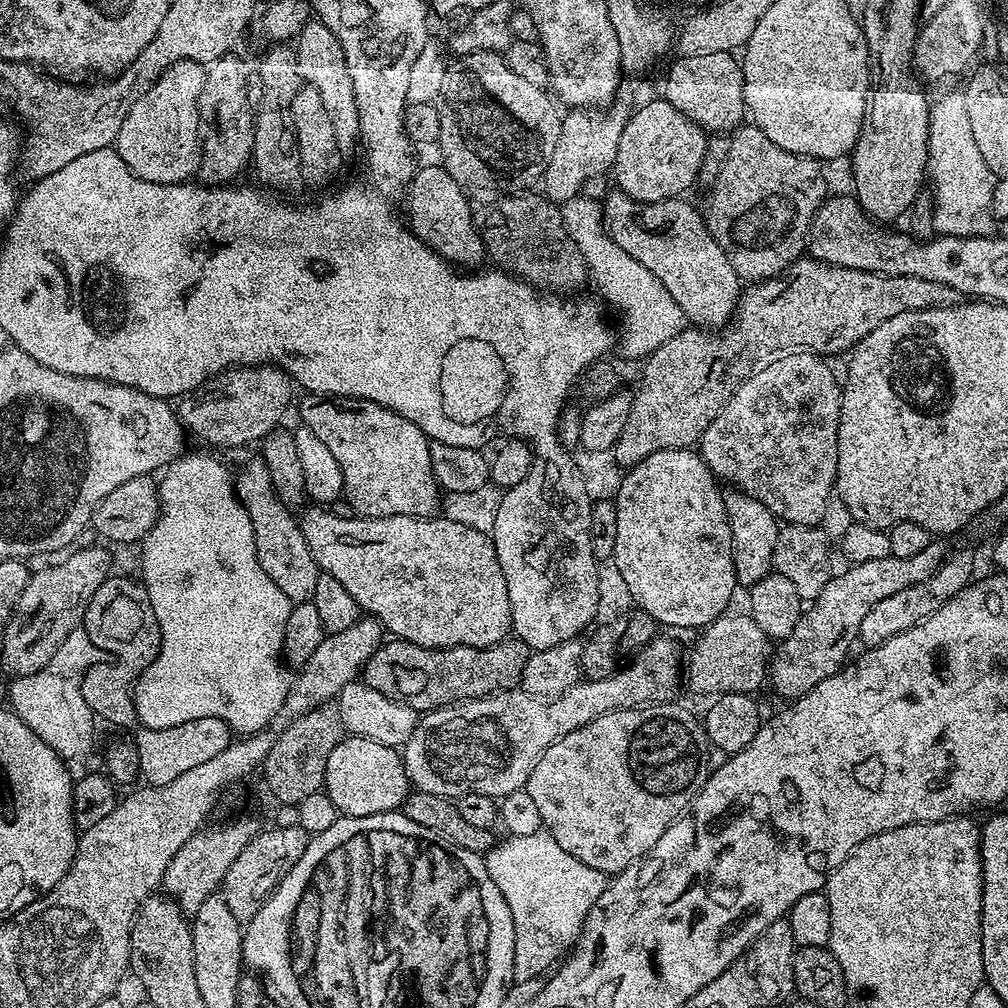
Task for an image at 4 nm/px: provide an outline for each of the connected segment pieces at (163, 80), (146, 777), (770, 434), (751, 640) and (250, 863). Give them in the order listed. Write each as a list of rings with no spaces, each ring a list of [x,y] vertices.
[[[179,60],[160,75],[130,106],[122,130],[114,145],[117,154],[138,178],[159,184],[182,184],[193,179],[200,162],[202,125],[198,114],[198,94],[206,83],[205,65],[193,60]]]
[[[194,718],[176,724],[173,728],[140,726],[137,729],[134,741],[140,759],[140,776],[145,785],[153,788],[166,786],[174,782],[174,778],[186,774],[186,770],[190,770],[193,766],[222,754],[222,750],[226,750],[226,746],[234,739],[232,729],[226,722],[222,722],[222,718]]]
[[[797,350],[777,356],[765,368],[758,370],[751,378],[740,383],[736,393],[726,402],[726,406],[722,406],[718,418],[714,418],[714,422],[710,422],[710,426],[698,441],[698,451],[708,463],[708,468],[712,471],[713,476],[723,481],[725,485],[728,483],[728,486],[735,486],[746,494],[758,498],[758,502],[762,502],[762,506],[769,508],[775,514],[777,521],[780,522],[819,525],[820,519],[828,512],[828,499],[833,499],[834,496],[836,471],[838,470],[838,426],[840,425],[842,384],[838,376],[836,380],[836,376],[828,364],[831,363],[825,357],[811,350]]]
[[[725,614],[719,616],[714,623],[699,633],[700,636],[692,644],[692,649],[686,652],[686,688],[697,692],[700,696],[715,698],[724,696],[727,692],[747,692],[749,694],[759,693],[759,688],[766,684],[766,677],[770,672],[770,661],[774,651],[773,641],[758,626],[758,622],[752,620],[751,615],[732,616]]]
[[[299,824],[278,828],[275,826],[265,827],[256,833],[256,836],[248,843],[246,850],[238,854],[238,858],[230,870],[226,870],[226,878],[222,885],[222,895],[226,906],[230,906],[230,914],[238,918],[241,925],[248,924],[254,914],[266,902],[266,898],[282,882],[282,878],[302,858],[302,850],[306,850],[310,839],[308,832],[302,830]]]

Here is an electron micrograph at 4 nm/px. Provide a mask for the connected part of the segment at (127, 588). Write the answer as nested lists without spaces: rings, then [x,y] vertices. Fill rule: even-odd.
[[[109,575],[108,580],[98,586],[94,598],[90,598],[82,625],[90,642],[98,646],[101,654],[108,655],[109,652],[116,664],[90,669],[82,678],[82,698],[86,698],[86,706],[90,706],[92,715],[103,723],[105,720],[116,728],[132,728],[138,724],[134,685],[160,652],[160,627],[143,583],[136,578],[131,580],[128,576],[116,575]]]

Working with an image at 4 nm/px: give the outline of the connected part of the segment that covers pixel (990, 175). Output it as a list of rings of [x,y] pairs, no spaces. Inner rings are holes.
[[[963,95],[948,96],[945,100],[940,100],[931,105],[930,108],[930,134],[928,135],[928,176],[936,183],[934,187],[935,207],[936,207],[936,229],[935,231],[942,236],[990,236],[994,232],[994,221],[992,219],[992,199],[998,177],[986,166],[982,153],[979,152],[978,146],[974,143],[974,130],[970,130],[970,114],[966,114],[966,102]]]

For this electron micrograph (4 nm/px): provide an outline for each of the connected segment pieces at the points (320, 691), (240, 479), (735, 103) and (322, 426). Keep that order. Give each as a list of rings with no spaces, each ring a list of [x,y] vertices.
[[[362,618],[357,624],[350,626],[350,630],[327,633],[318,646],[318,650],[314,650],[314,654],[310,654],[310,658],[303,668],[299,669],[297,676],[300,677],[297,680],[295,677],[291,681],[286,694],[286,702],[282,702],[282,710],[278,710],[278,714],[272,720],[271,731],[280,732],[302,714],[335,701],[339,697],[340,691],[363,673],[365,662],[379,650],[385,636],[383,626],[371,618]]]
[[[256,458],[240,473],[235,473],[234,491],[246,514],[250,514],[250,522],[254,526],[256,557],[262,570],[266,570],[266,578],[270,578],[270,582],[274,582],[274,586],[278,586],[278,590],[282,590],[288,600],[311,601],[314,586],[318,586],[320,567],[314,562],[314,554],[310,554],[310,546],[306,546],[306,538],[302,538],[300,521],[293,509],[285,506],[278,498],[270,482],[270,470],[266,470],[263,459]]]
[[[731,52],[718,54],[684,54],[668,68],[668,77],[664,80],[663,99],[681,112],[685,118],[692,120],[708,134],[728,134],[741,127],[746,120],[744,107],[744,69],[741,61]]]
[[[304,398],[300,404],[300,416],[303,427],[312,431],[314,435],[329,448],[330,454],[334,454],[334,459],[338,462],[338,466],[342,466],[342,478],[344,479],[344,495],[343,499],[350,502],[350,506],[354,506],[356,515],[358,516],[436,516],[442,508],[442,489],[440,483],[434,478],[434,470],[430,462],[430,441],[422,430],[418,430],[418,426],[414,426],[414,422],[410,422],[406,418],[402,418],[402,414],[398,414],[389,408],[378,406],[369,400],[350,400],[347,398]]]

